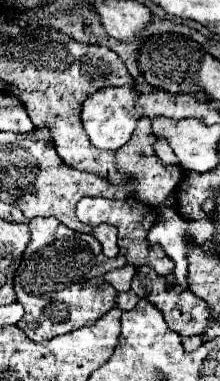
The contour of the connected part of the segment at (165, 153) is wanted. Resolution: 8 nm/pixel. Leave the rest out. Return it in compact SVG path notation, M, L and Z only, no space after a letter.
M157 140L154 144L155 154L164 162L164 164L168 165L178 165L179 160L177 156L174 154L174 151L170 147L168 141L165 140Z

